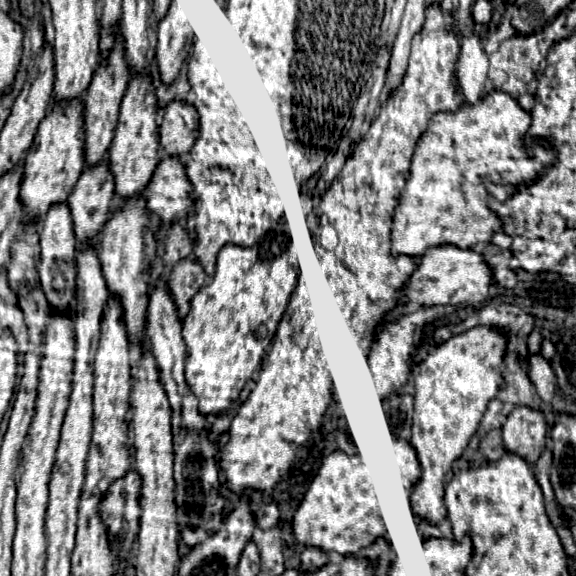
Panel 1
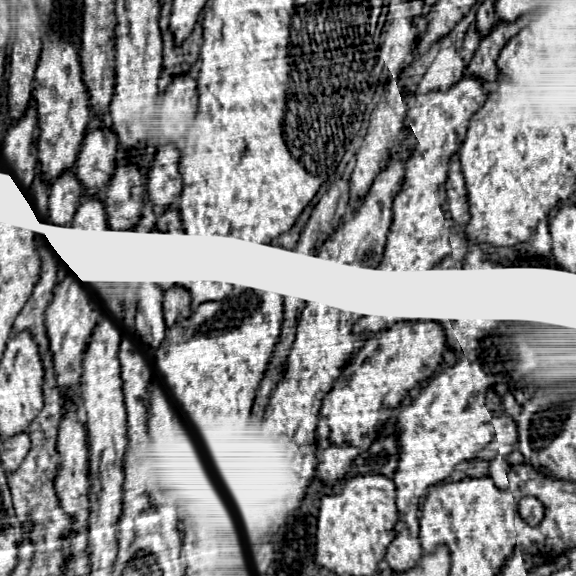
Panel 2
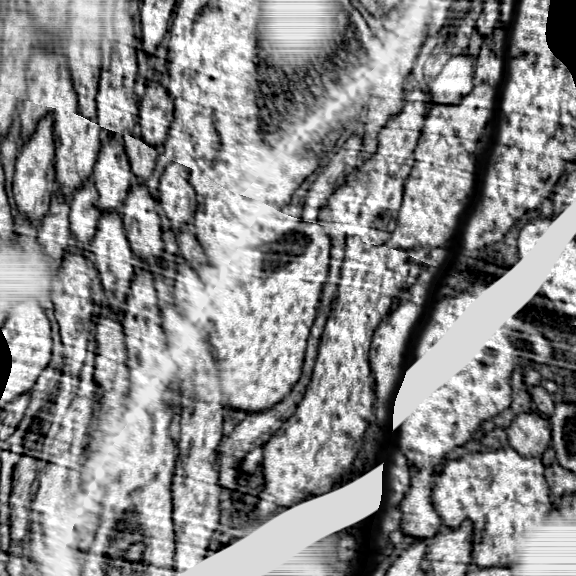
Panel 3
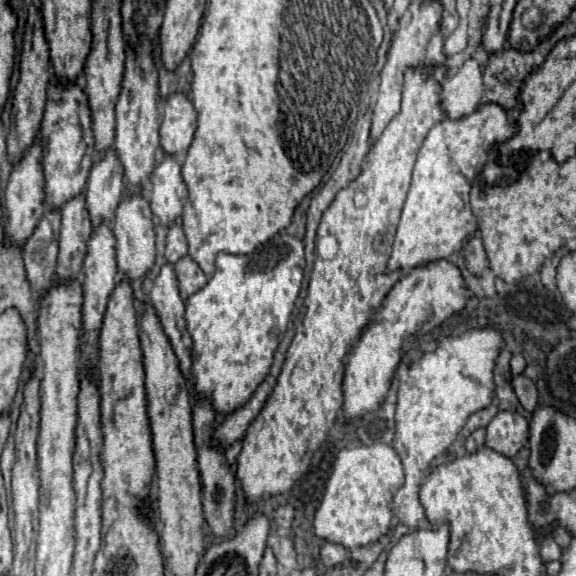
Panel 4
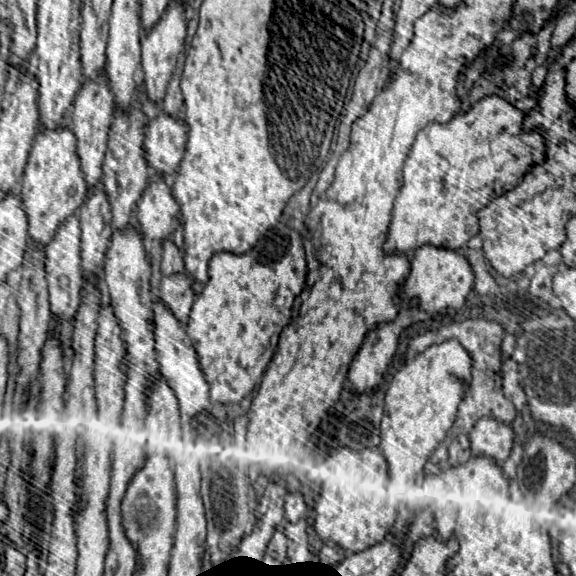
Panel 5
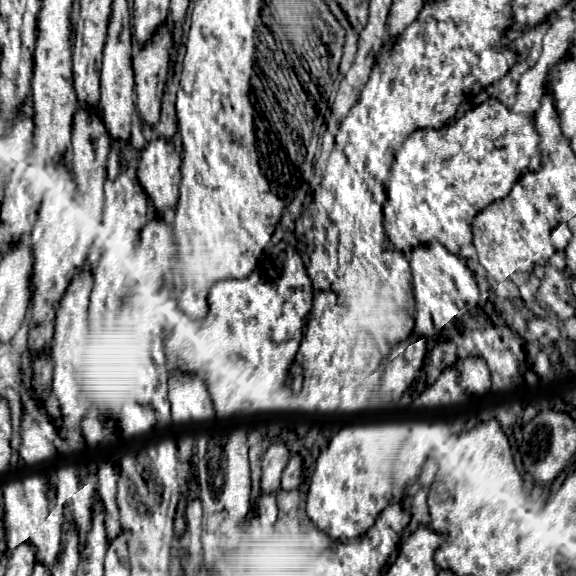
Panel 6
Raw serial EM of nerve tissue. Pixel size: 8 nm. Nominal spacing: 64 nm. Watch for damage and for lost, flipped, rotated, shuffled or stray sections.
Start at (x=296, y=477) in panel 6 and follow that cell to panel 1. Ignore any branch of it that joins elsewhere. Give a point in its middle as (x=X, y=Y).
(x=268, y=516)

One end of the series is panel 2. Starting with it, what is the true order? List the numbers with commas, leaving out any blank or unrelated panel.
2, 3, 4, 1, 5, 6

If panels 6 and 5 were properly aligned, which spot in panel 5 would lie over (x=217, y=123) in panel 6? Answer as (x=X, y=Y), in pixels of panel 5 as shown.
(x=225, y=113)

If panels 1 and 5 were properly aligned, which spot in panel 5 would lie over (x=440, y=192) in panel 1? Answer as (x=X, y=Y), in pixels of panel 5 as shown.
(x=427, y=197)

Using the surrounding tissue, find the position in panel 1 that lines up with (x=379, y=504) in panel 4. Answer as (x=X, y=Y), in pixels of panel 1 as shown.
(x=372, y=511)

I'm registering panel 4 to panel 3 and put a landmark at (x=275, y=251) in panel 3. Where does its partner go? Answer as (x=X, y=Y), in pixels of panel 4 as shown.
(x=249, y=261)

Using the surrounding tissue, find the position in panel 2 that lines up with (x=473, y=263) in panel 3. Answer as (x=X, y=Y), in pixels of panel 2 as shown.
(x=507, y=259)

